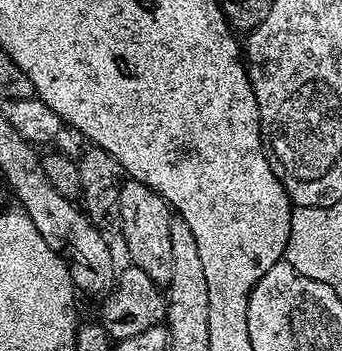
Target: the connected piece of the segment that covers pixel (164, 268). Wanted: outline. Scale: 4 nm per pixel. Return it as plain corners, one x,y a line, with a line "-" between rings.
127,179
120,190
120,233
126,243
129,263
144,270
152,282
166,286
172,278
172,245
169,222
172,209
164,197
144,182

